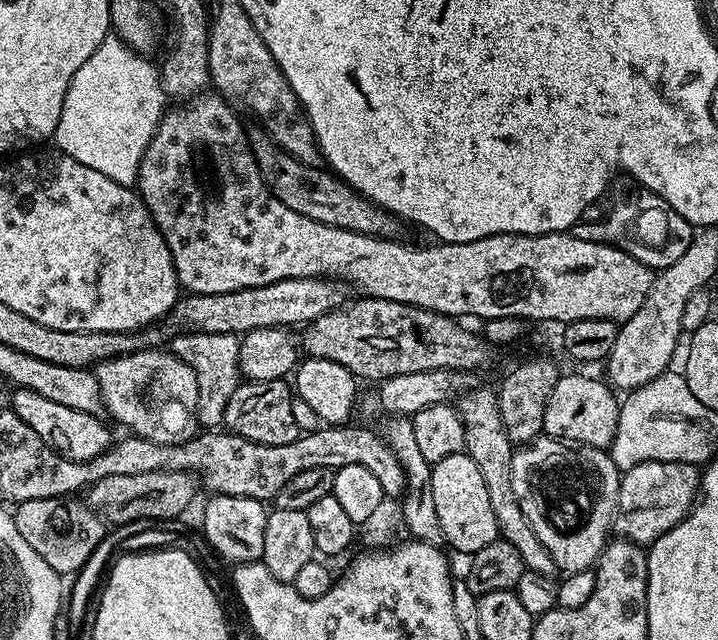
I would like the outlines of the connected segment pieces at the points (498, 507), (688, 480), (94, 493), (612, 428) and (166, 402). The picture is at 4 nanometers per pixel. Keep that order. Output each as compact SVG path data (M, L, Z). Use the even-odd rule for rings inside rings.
M484 386L477 387L459 401L458 411L460 417L464 419L466 433L466 451L478 466L478 470L482 470L482 478L486 478L486 486L490 490L490 502L494 506L496 527L502 533L503 539L520 555L523 567L527 571L536 572L539 576L547 578L555 577L558 572L556 563L552 561L552 555L544 549L542 542L534 534L520 505L520 496L518 491L516 492L517 485L514 483L513 441L509 439L508 432L500 436L500 429L505 426L496 424L496 416L484 416L484 393L487 390L488 388Z
M644 460L627 469L619 477L618 528L624 531L621 533L627 539L633 542L639 541L640 508L649 508L648 520L652 524L675 525L689 515L687 512L691 510L692 503L696 500L696 491L699 493L701 488L702 472L695 464L663 464L657 460Z
M187 470L175 471L106 476L89 485L85 503L92 512L98 513L101 520L114 526L133 523L140 518L152 519L155 522L161 522L162 519L164 522L175 521L181 517L181 509L188 498L196 500L198 496L197 477Z
M561 375L548 405L551 423L556 423L555 435L565 441L573 440L576 443L573 445L583 446L588 450L611 449L617 443L618 433L622 428L620 422L622 404L621 401L616 401L617 393L609 388L602 381L591 380L588 376Z
M168 350L132 352L101 360L94 371L106 412L125 424L129 433L169 446L185 444L197 435L202 392L200 396L197 369L187 359Z

